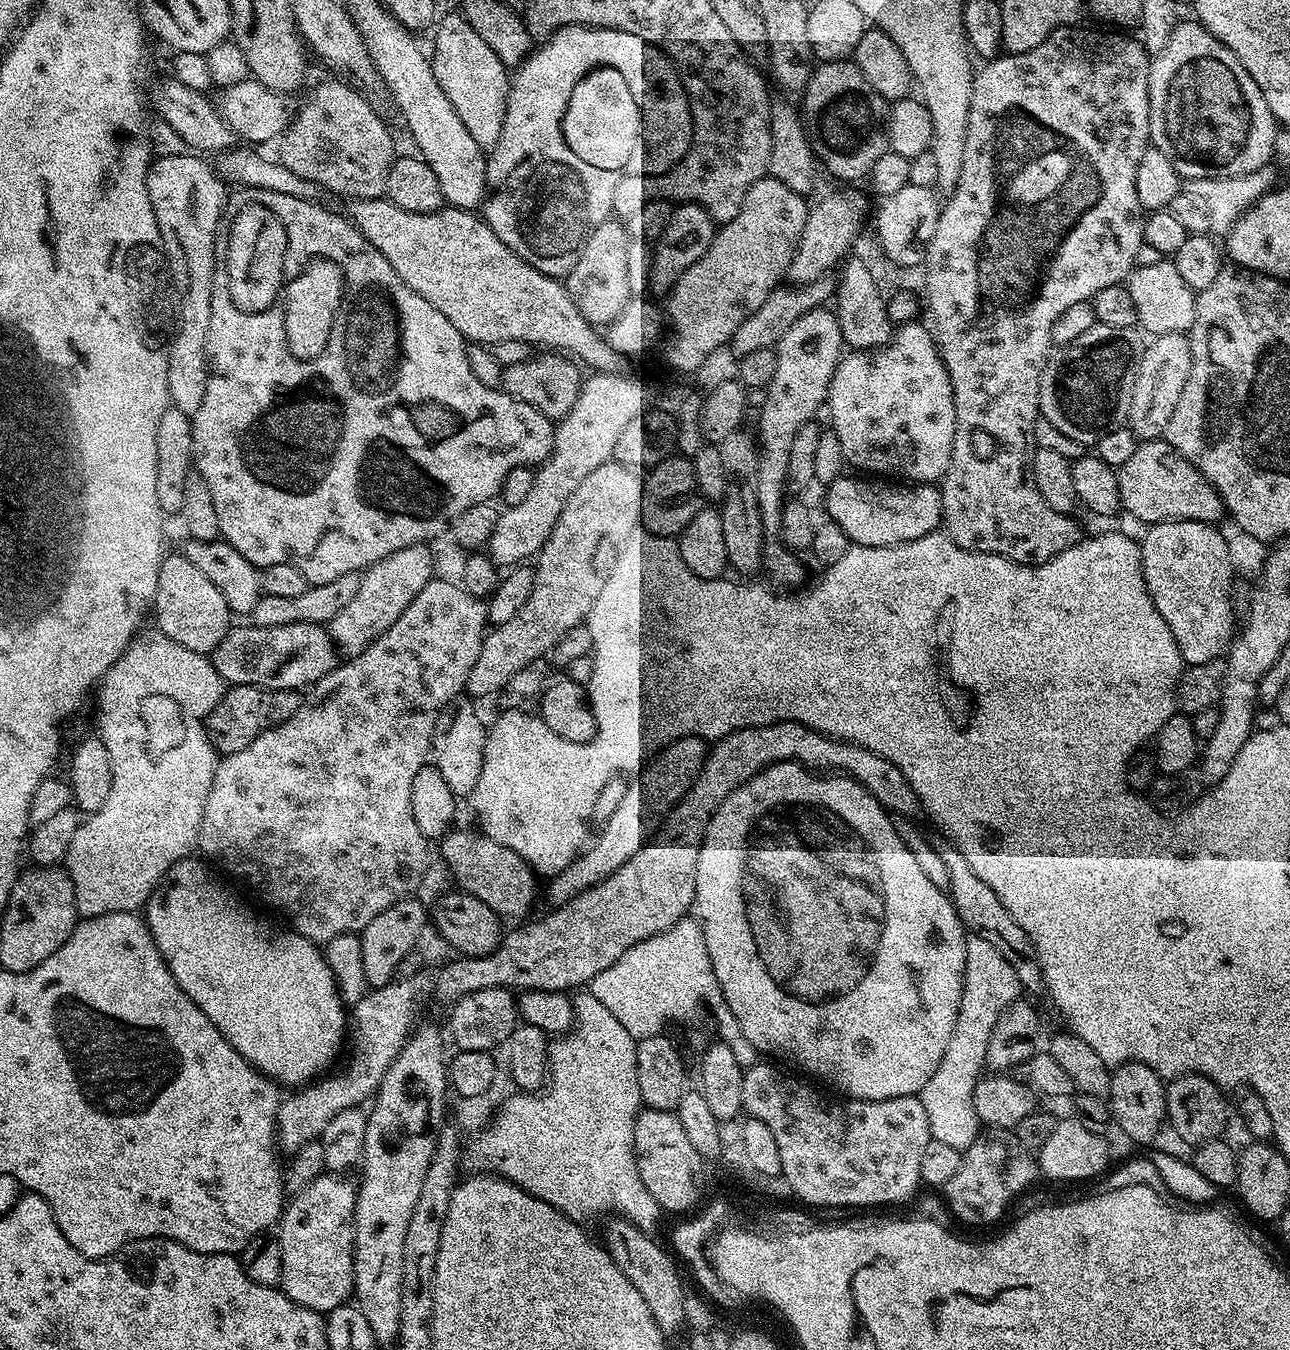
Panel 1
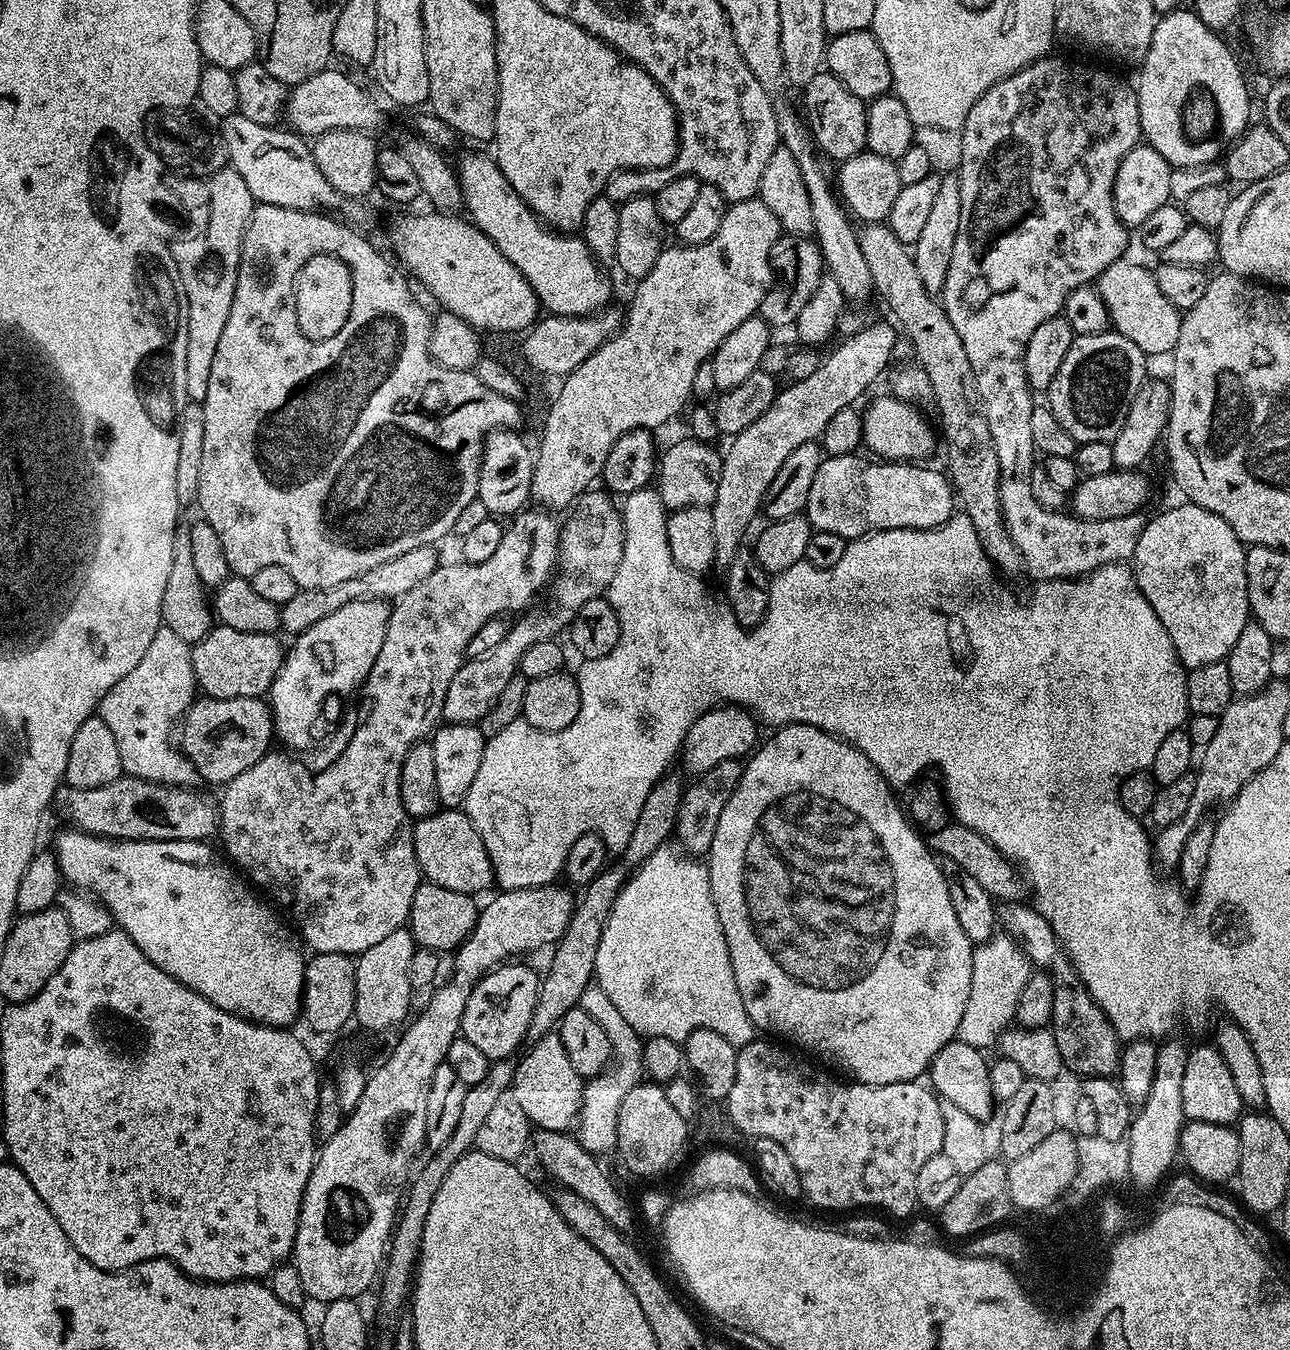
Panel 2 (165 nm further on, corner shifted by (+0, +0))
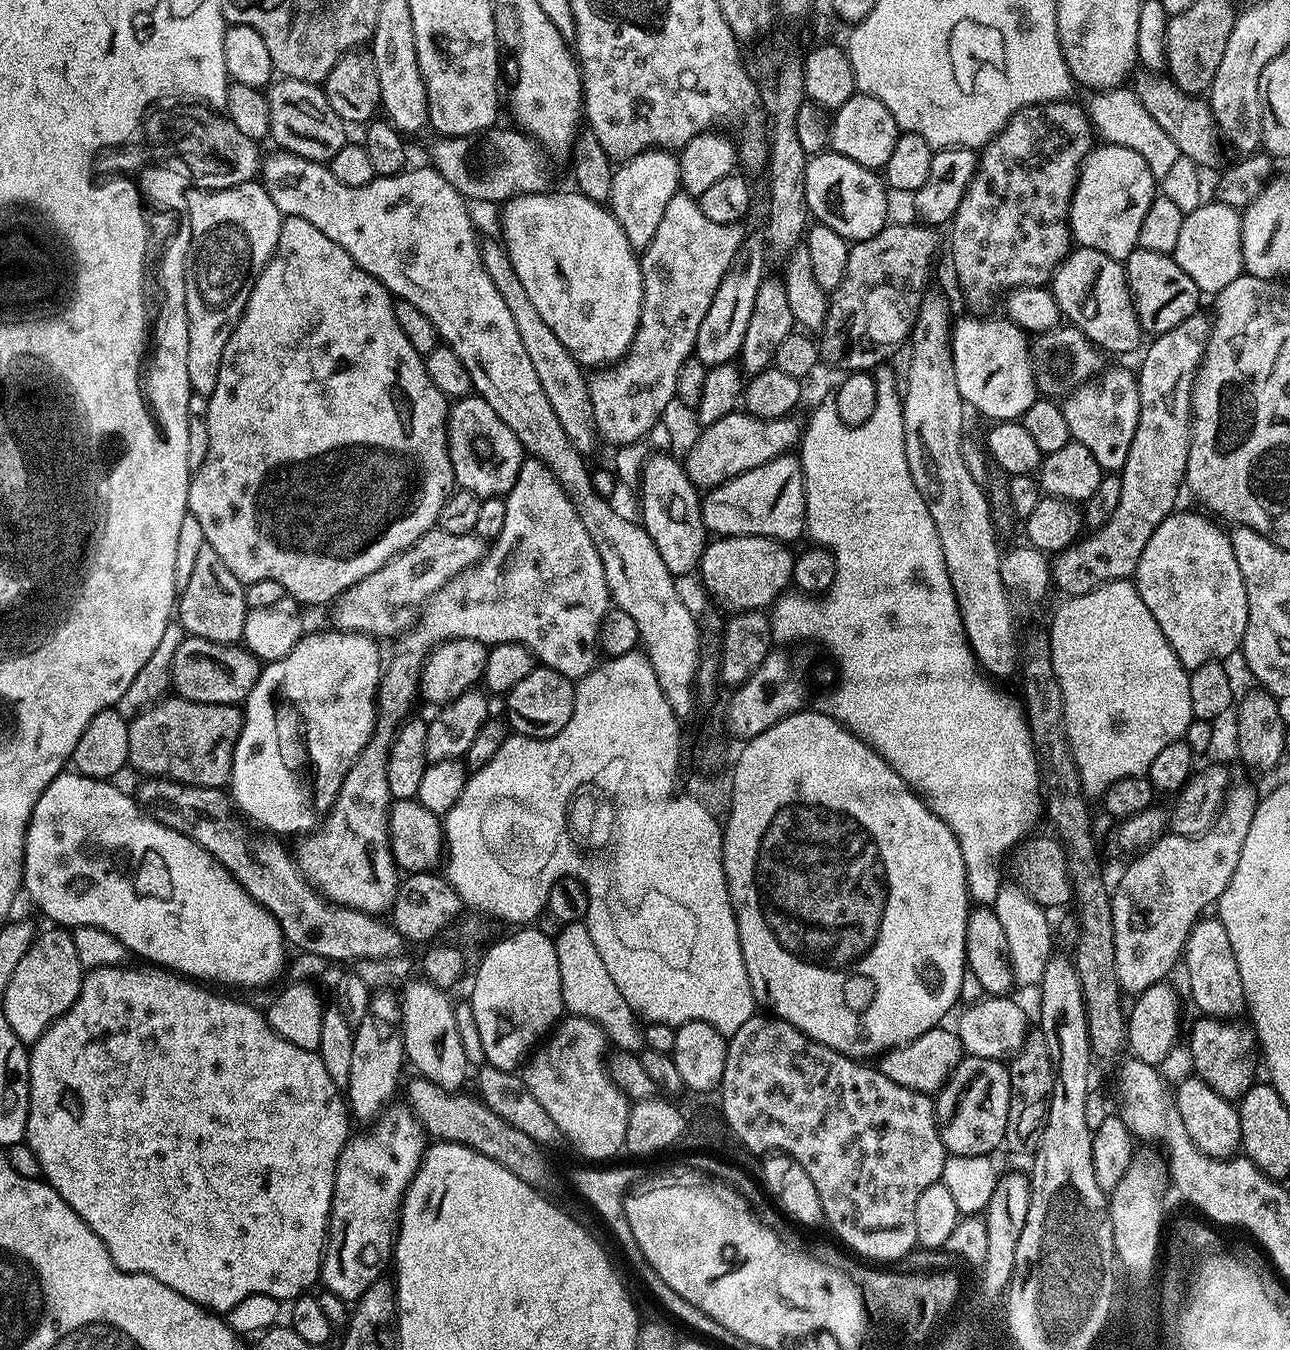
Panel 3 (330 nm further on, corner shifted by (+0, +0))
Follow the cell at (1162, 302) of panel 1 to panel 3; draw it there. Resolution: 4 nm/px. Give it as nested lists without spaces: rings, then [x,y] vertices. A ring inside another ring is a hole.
[[[1077,247],[1053,272],[1050,287],[1067,323],[1079,328],[1097,349],[1132,352],[1141,347],[1140,318],[1132,300],[1127,271],[1121,261],[1102,254],[1102,250]]]

